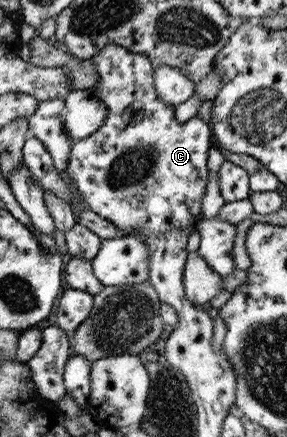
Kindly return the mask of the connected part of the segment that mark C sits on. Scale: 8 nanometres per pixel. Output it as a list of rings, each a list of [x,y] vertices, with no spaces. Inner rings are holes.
[[[108,44],[89,60],[98,74],[98,83],[92,91],[104,104],[106,115],[100,128],[70,145],[68,163],[60,176],[68,180],[83,206],[108,219],[121,234],[140,233],[140,237],[150,237],[195,224],[201,218],[200,203],[208,182],[206,164],[208,147],[212,144],[209,123],[204,123],[196,115],[184,122],[175,119],[174,107],[164,104],[156,95],[148,57]]]

